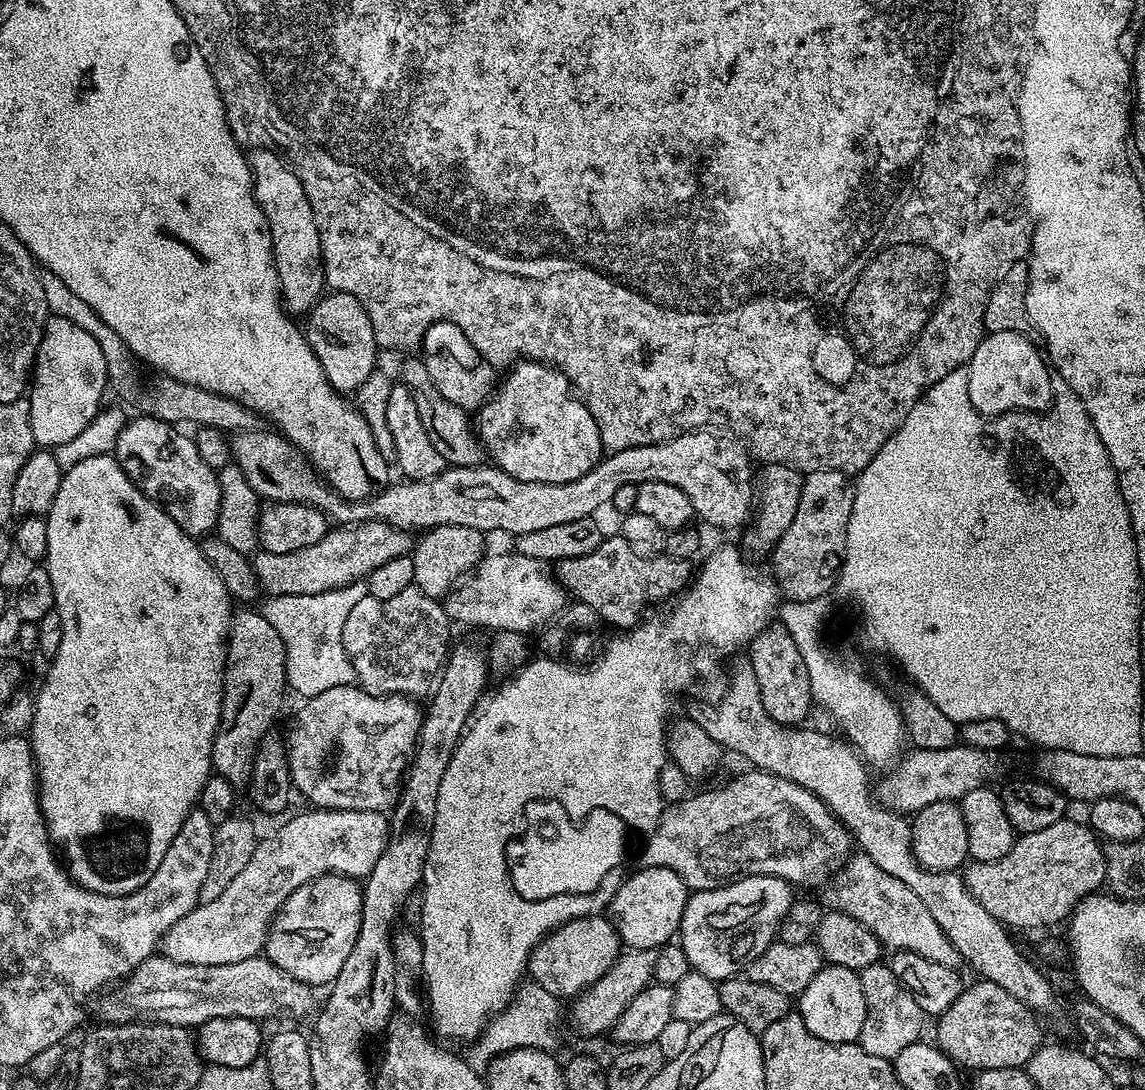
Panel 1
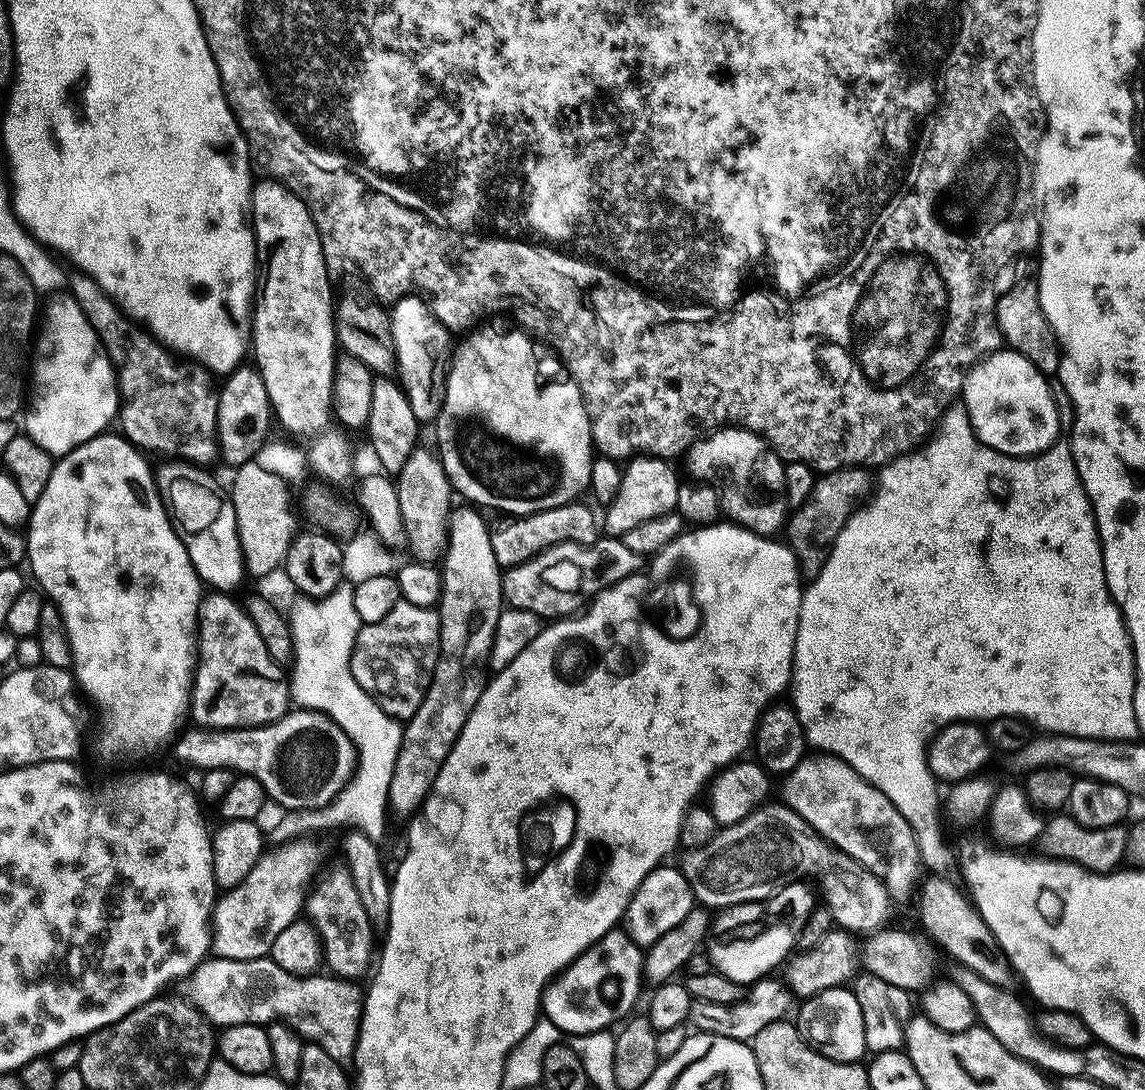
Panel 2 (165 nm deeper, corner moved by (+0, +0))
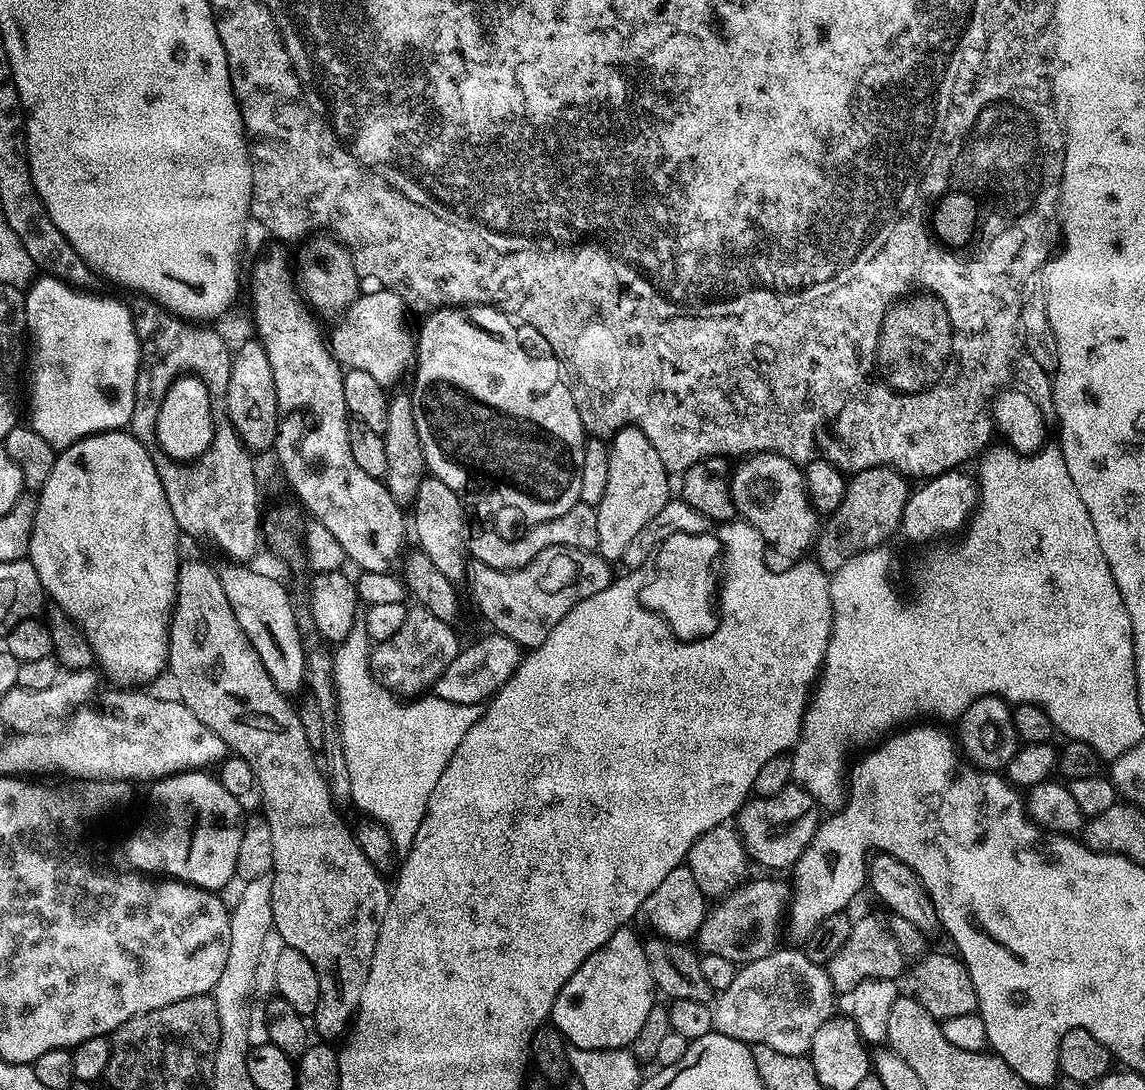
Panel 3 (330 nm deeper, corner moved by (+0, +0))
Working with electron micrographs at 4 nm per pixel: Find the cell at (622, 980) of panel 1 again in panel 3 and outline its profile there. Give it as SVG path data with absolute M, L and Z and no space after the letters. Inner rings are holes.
M751 880L705 911L704 924L698 933L701 953L718 954L737 966L743 966L776 951L776 935L780 928L782 932L782 921L790 902L788 888L780 880Z

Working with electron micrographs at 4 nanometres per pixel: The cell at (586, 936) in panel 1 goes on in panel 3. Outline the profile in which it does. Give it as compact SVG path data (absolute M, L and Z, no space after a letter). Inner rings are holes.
M628 926L620 928L598 950L594 950L590 958L574 970L554 1002L551 1023L573 1048L628 1048L634 1038L638 1038L638 1030L642 1030L646 1014L650 1014L654 1006L654 985L646 962L644 940L636 937L630 929Z

